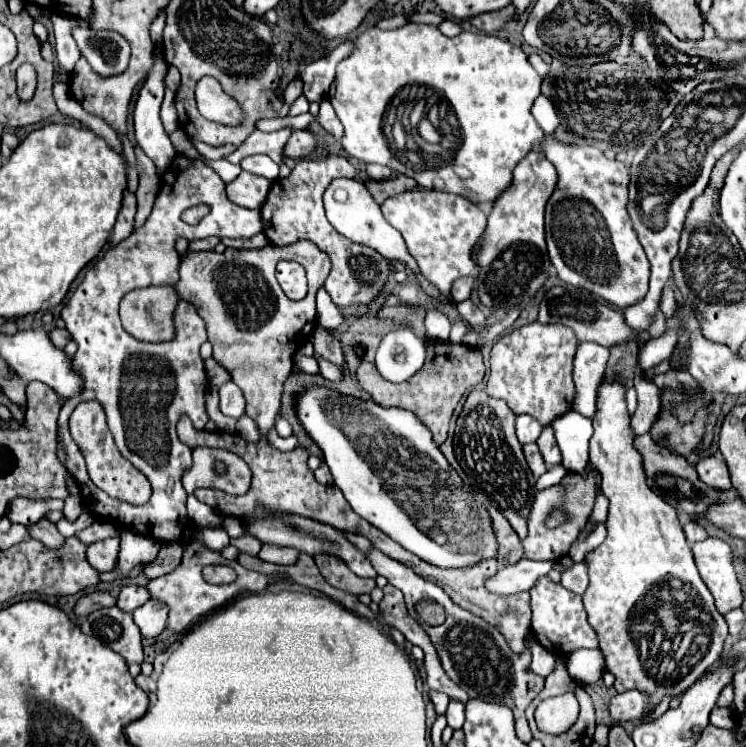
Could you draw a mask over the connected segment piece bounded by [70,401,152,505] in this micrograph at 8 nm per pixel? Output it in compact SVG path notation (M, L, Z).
M82 401L74 409L74 415L70 417L70 435L78 443L82 455L86 457L90 479L102 491L106 491L110 497L124 499L132 505L142 505L149 500L152 493L150 482L136 467L132 467L132 463L126 463L126 459L116 449L112 441L112 433L108 431L106 425L104 409L98 401Z

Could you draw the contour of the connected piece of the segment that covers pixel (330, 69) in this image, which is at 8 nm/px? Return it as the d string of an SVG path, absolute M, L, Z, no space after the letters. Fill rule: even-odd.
M344 41L342 45L338 45L332 53L328 53L322 59L316 59L308 65L304 65L304 69L300 71L300 79L304 81L302 87L302 95L306 95L306 99L312 103L320 103L326 99L328 89L336 77L336 65L348 57L352 53L352 41Z

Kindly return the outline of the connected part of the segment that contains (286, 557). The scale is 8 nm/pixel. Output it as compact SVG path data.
M262 545L258 557L262 561L270 561L276 565L288 565L294 563L294 559L298 559L300 551L294 551L292 547L278 547L278 545Z

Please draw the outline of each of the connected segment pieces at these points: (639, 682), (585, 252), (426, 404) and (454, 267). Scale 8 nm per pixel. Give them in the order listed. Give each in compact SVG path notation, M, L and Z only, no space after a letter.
M604 379L602 381L602 387L600 387L600 393L598 393L598 411L596 411L596 417L594 417L594 435L590 439L590 463L602 473L602 491L604 495L608 497L610 501L610 507L608 507L608 519L606 519L606 541L592 553L588 553L586 561L588 561L588 567L590 567L590 585L584 593L584 607L586 607L586 613L588 613L588 623L592 625L592 629L598 633L598 639L600 639L600 651L604 655L604 661L606 661L606 671L610 671L614 677L616 677L616 691L618 693L624 693L624 691L630 691L630 689L636 689L640 693L644 693L648 697L648 703L650 707L654 709L664 697L678 697L682 695L688 687L694 685L694 681L698 681L722 655L722 649L724 649L724 641L728 637L728 625L724 621L724 617L716 611L714 607L714 599L708 591L708 587L704 585L704 581L700 579L698 575L698 569L694 565L694 559L692 559L692 551L686 543L686 537L684 537L684 531L680 527L680 521L678 521L678 515L676 515L676 509L672 505L666 505L666 501L658 495L654 495L654 491L650 491L650 487L646 487L646 477L644 477L644 471L642 471L642 461L638 459L638 453L634 451L634 433L630 429L630 415L626 413L626 401L624 401L624 387L620 385L618 379Z
M550 135L538 145L558 171L558 187L546 205L546 243L552 265L558 277L572 287L586 289L618 309L626 309L644 299L650 279L650 263L638 241L634 225L628 215L628 169L624 163L606 159L604 153L590 145L564 145Z
M450 343L452 353L438 353L436 357L428 355L426 365L422 371L418 371L412 379L404 383L386 383L382 377L378 377L376 367L372 363L362 363L358 367L358 383L364 391L372 395L372 399L382 407L400 407L412 411L432 433L432 439L442 445L446 441L448 423L452 417L454 407L462 399L462 395L472 389L474 385L482 383L484 379L484 363L478 349L470 349L462 343Z
M412 189L388 197L382 205L382 213L386 221L402 233L406 247L418 261L422 275L442 293L450 295L450 285L458 277L472 277L478 281L474 251L486 229L486 213L476 203L452 193Z

